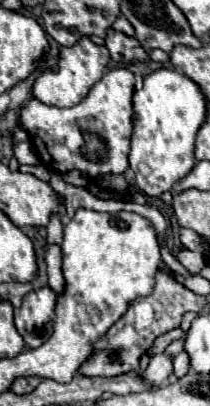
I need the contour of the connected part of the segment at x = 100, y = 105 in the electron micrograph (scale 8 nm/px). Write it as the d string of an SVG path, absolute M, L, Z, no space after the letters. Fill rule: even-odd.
M113 68L89 90L85 100L71 108L47 106L37 98L31 98L21 110L21 124L27 130L39 160L59 174L69 170L79 170L89 178L97 178L99 174L123 174L129 166L127 154L133 134L133 86L135 76L131 70ZM81 118L97 118L99 126L89 128L103 134L103 138L95 138L95 134L75 134L71 122L79 122Z

